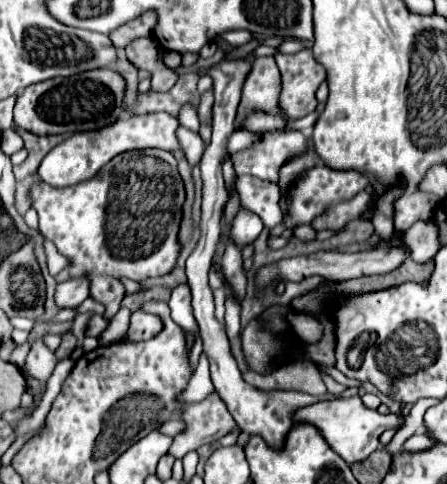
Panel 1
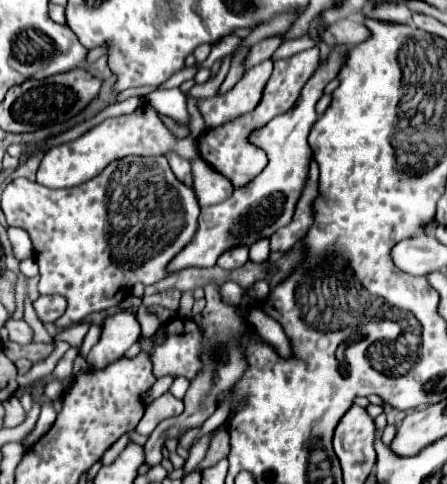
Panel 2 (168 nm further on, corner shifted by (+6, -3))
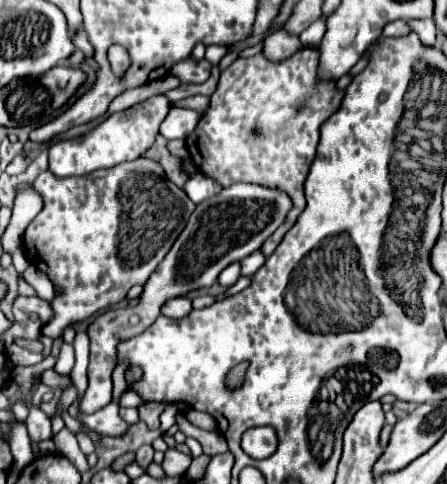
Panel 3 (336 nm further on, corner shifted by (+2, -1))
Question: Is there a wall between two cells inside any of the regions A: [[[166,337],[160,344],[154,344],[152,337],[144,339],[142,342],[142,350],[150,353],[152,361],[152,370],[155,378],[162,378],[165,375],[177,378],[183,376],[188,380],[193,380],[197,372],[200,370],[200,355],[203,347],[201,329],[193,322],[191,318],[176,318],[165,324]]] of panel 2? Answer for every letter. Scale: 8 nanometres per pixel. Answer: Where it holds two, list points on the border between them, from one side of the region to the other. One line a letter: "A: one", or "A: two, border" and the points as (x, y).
A: one

